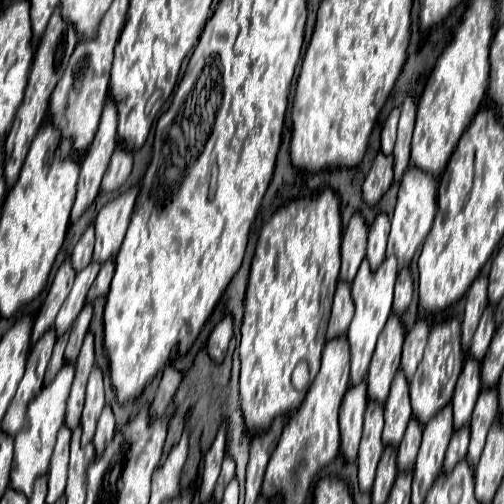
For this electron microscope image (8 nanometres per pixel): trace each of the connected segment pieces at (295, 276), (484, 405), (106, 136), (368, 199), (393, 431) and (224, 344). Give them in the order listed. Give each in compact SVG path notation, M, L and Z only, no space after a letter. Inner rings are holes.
M331 189L311 199L291 201L261 229L245 294L239 344L239 394L249 435L267 431L277 415L301 407L307 391L297 391L291 383L291 373L301 359L309 361L311 375L319 369L325 323L341 267L341 231L339 197Z
M483 389L473 417L471 417L471 443L469 443L469 451L467 451L467 461L475 467L479 463L485 439L487 439L487 431L491 427L491 423L497 417L497 389Z
M107 99L103 115L101 115L99 131L95 135L95 143L91 145L91 151L87 151L87 155L83 155L83 159L81 159L81 175L79 175L75 205L71 211L71 223L75 223L99 195L101 179L107 171L107 165L109 165L111 155L117 145L119 145L119 141L117 141L117 107L115 107L113 99Z
M377 155L365 183L363 183L363 201L367 205L377 205L377 201L383 197L383 193L393 183L393 157L389 155Z
M399 369L393 385L391 385L391 393L387 397L385 403L385 429L383 429L383 443L391 445L391 447L399 447L403 433L407 429L407 423L411 419L411 403L409 403L409 385L407 379L403 375L403 371Z
M225 315L215 325L215 329L211 331L209 341L207 341L207 353L209 353L209 357L213 361L221 363L225 359L225 353L227 353L231 337L233 337L233 319L231 319L231 315Z

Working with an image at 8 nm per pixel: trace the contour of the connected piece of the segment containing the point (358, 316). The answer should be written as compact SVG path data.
M389 257L381 263L381 267L375 273L369 269L369 263L363 261L363 267L359 267L359 275L351 285L351 295L355 301L355 317L347 333L347 339L351 345L351 385L359 385L367 375L377 337L383 331L387 317L391 315L395 279L397 279L397 259Z

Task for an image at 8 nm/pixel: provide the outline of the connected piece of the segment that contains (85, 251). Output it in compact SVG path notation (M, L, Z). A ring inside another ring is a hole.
M89 225L89 229L83 233L79 243L75 245L75 251L73 251L73 257L71 257L71 263L73 263L75 271L81 271L91 263L93 243L95 243L95 233L93 233L93 225Z

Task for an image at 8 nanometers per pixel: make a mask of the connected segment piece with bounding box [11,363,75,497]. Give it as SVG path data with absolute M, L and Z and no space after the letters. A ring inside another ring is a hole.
M65 363L63 369L59 371L59 375L55 377L55 381L47 387L43 387L43 391L31 401L31 407L27 411L27 429L19 431L19 435L15 437L15 463L13 463L13 471L11 471L11 487L15 491L25 493L27 497L31 497L33 493L33 483L37 477L47 475L49 471L49 459L55 447L55 439L57 439L57 431L61 429L63 421L65 421L65 401L69 397L71 391L71 383L75 377L75 367L71 363Z

